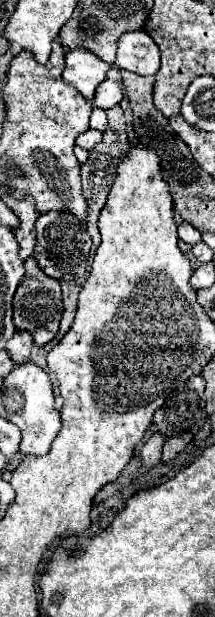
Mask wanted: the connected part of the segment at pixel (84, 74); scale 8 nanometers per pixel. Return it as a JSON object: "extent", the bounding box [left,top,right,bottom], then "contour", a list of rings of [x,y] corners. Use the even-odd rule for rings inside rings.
{"extent":[63,50,111,100],"contour":[[[71,50],[67,52],[65,62],[63,80],[75,86],[87,100],[93,100],[97,86],[107,78],[107,70],[111,66],[89,50]]]}

